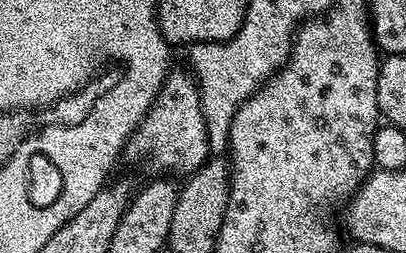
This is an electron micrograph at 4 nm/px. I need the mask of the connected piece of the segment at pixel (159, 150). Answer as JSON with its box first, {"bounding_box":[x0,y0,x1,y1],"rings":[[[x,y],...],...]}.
{"bounding_box":[124,69,211,177],"rings":[[[174,69],[167,74],[156,101],[126,142],[124,155],[134,163],[146,162],[154,173],[182,175],[181,177],[193,175],[211,158],[198,84],[194,82],[193,74],[189,70]]]}

